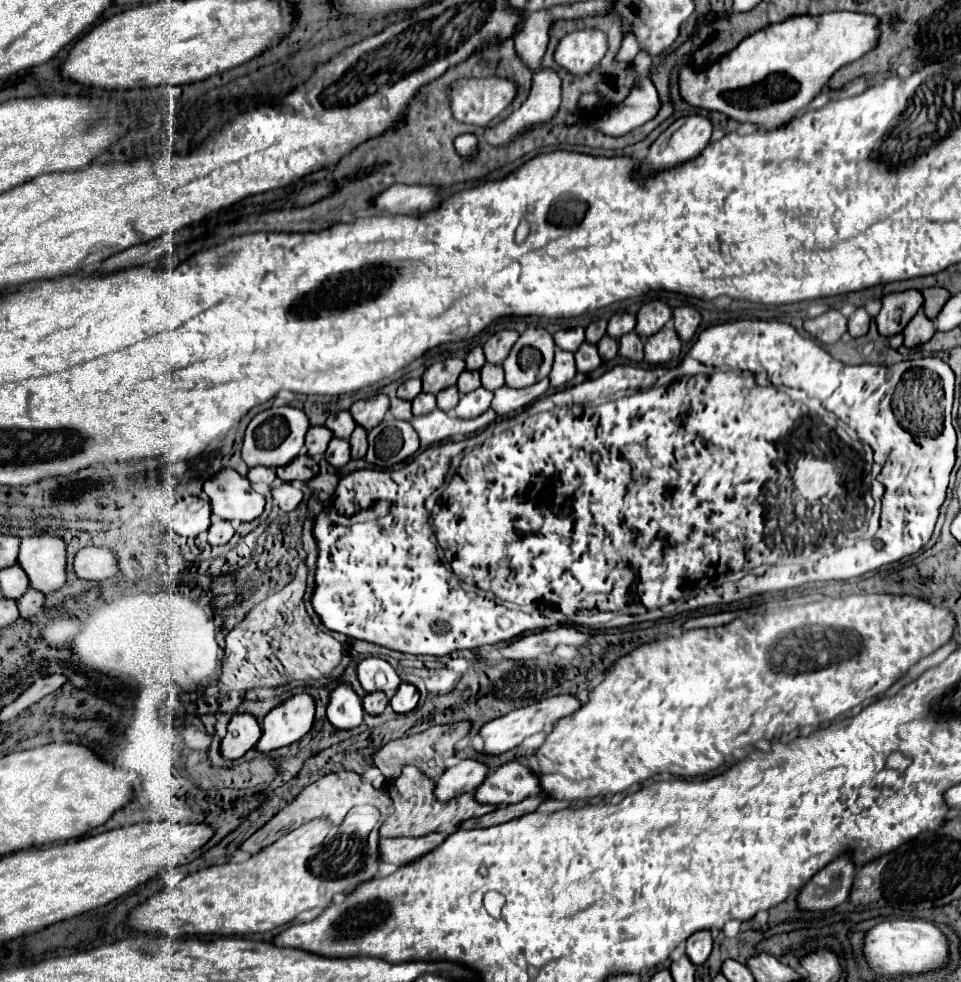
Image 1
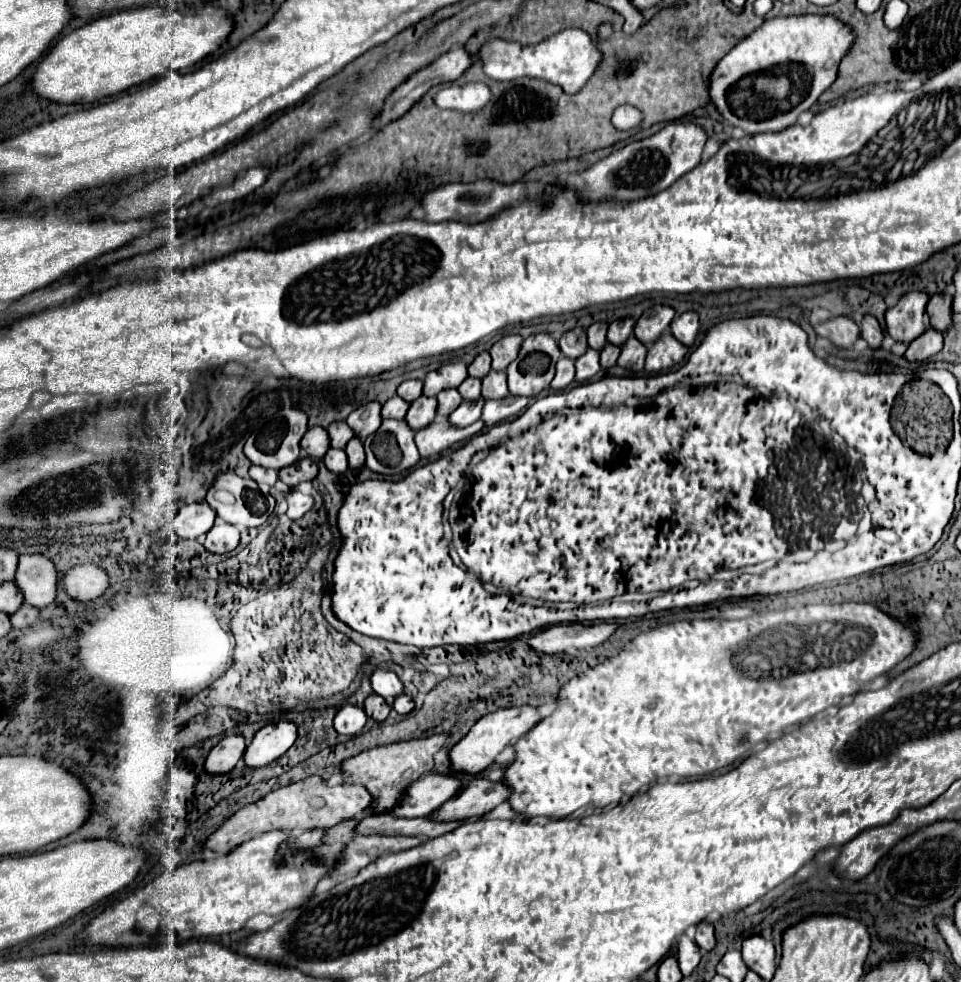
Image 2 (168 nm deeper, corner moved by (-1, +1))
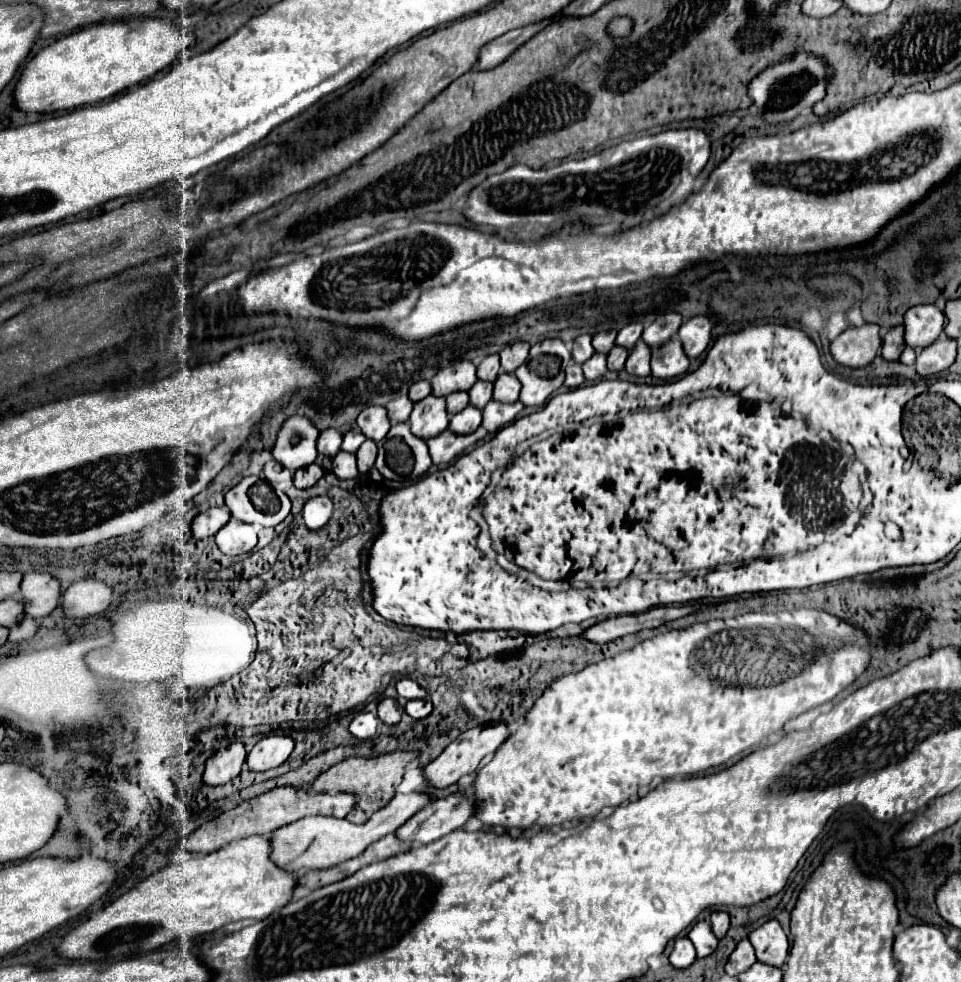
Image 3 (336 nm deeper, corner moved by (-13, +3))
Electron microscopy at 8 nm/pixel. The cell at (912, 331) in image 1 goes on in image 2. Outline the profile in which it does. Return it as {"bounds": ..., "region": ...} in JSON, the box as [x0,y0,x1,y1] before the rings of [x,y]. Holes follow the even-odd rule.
{"bounds":[905,327,943,361],"region":[[[927,327],[917,339],[913,339],[913,343],[909,343],[905,357],[909,361],[925,361],[927,357],[941,351],[941,347],[943,347],[943,335],[937,329]]]}

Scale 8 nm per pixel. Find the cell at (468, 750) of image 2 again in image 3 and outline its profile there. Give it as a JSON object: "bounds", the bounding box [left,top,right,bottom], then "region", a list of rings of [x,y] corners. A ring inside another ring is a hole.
{"bounds":[421,723,509,789],"region":[[[491,723],[491,725],[485,725],[485,727],[475,727],[475,729],[469,729],[465,733],[461,733],[453,743],[449,743],[443,753],[433,759],[431,763],[427,763],[425,767],[421,767],[421,773],[423,773],[423,779],[427,781],[429,787],[435,787],[435,789],[445,789],[453,783],[457,783],[463,775],[467,773],[475,773],[481,765],[481,759],[485,755],[491,755],[497,751],[497,747],[509,737],[509,729],[505,727],[505,723]]]}

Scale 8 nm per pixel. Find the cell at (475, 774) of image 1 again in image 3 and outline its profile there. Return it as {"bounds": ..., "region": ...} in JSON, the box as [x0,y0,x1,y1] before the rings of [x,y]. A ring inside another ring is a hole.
{"bounds":[269,793,429,873],"region":[[[397,793],[389,801],[389,805],[375,811],[361,825],[349,823],[347,819],[337,819],[337,817],[303,817],[301,821],[289,823],[271,833],[269,837],[271,861],[289,873],[303,873],[309,869],[329,869],[333,865],[339,865],[347,859],[361,855],[373,841],[379,841],[381,837],[393,833],[427,803],[429,803],[429,797],[423,793],[407,793],[407,795]]]}

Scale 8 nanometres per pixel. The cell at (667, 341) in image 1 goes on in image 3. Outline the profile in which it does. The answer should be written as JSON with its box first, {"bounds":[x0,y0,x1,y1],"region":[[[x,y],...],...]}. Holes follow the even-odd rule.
{"bounds":[651,337,689,379],"region":[[[677,337],[669,339],[665,345],[655,347],[651,355],[651,375],[655,379],[673,379],[689,369],[689,357],[683,353],[681,341]]]}

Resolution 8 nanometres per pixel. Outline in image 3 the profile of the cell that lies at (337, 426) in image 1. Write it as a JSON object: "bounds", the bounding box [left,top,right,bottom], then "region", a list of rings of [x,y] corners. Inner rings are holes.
{"bounds":[341,427,365,453],"region":[[[353,427],[353,429],[349,429],[349,431],[343,435],[343,445],[341,445],[341,449],[347,451],[347,453],[357,453],[357,449],[361,447],[363,441],[365,441],[365,435],[363,435],[357,427]]]}

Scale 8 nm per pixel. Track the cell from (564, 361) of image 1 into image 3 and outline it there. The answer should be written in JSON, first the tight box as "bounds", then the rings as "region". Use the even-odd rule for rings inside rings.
{"bounds":[565,363,585,389],"region":[[[577,363],[569,365],[569,369],[567,369],[567,377],[565,377],[565,387],[575,389],[575,387],[579,387],[579,385],[583,385],[583,383],[585,383],[585,377],[583,377],[581,365],[577,365]]]}

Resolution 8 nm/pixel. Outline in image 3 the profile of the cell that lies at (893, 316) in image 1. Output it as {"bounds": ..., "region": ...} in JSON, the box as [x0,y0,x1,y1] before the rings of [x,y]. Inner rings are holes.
{"bounds":[905,305,945,351],"region":[[[917,305],[905,313],[905,343],[921,351],[935,343],[945,327],[945,315],[937,305]]]}

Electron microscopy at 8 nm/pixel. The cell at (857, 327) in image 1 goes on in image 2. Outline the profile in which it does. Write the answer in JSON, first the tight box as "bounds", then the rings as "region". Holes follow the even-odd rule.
{"bounds":[861,315,883,349],"region":[[[863,315],[863,319],[861,319],[861,337],[869,343],[871,349],[881,347],[883,331],[881,331],[881,327],[879,327],[879,323],[873,315]]]}

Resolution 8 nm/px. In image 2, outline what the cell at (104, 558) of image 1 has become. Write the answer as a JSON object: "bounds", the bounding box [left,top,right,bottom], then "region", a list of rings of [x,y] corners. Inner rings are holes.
{"bounds":[63,563,109,601],"region":[[[83,563],[69,569],[63,585],[69,597],[79,601],[91,601],[103,595],[103,591],[109,587],[109,577],[103,567],[95,563]]]}

